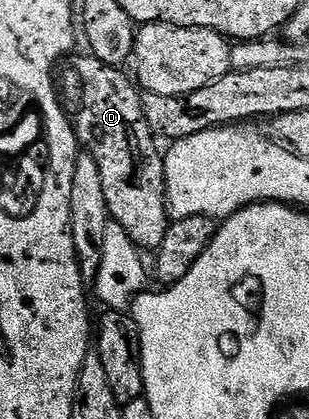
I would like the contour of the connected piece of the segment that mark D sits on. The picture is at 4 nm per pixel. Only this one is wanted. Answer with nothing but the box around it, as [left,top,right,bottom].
[57,53,169,252]

